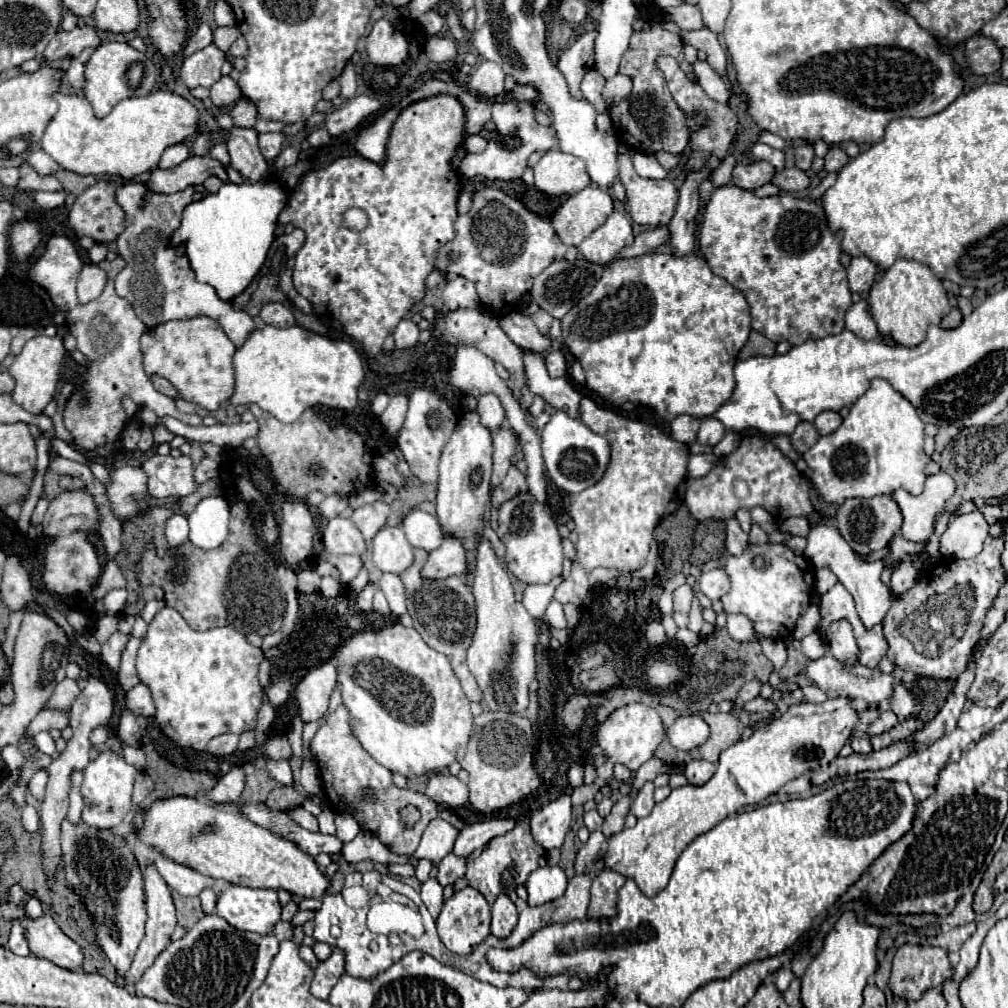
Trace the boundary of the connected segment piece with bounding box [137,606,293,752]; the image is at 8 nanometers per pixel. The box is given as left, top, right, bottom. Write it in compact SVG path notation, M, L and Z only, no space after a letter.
M171 606L161 608L155 618L147 626L147 634L143 636L141 648L137 652L137 676L151 690L153 704L157 708L155 720L159 722L165 736L169 736L181 748L207 750L209 740L221 734L243 734L247 730L255 730L257 714L263 702L271 702L275 710L283 708L293 694L293 686L287 676L277 678L271 686L261 688L257 672L263 660L261 648L255 648L247 642L245 634L237 632L231 626L209 628L205 632L197 632L189 628L185 618Z

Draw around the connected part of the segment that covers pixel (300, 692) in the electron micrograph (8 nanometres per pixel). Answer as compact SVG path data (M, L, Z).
M313 668L295 688L295 702L299 706L303 722L319 720L329 708L329 696L337 680L335 668Z

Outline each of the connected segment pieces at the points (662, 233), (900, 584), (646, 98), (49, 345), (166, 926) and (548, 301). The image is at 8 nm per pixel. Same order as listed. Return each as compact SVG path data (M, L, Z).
M655 226L647 232L641 232L635 242L631 246L627 246L627 250L621 250L621 254L617 258L633 258L633 256L641 256L647 254L651 250L655 250L661 244L667 244L671 238L671 232L667 226Z
M901 562L891 576L889 588L895 596L899 596L899 594L911 590L917 582L919 582L919 570L915 568L915 564L913 562Z
M653 28L649 32L633 32L629 50L627 50L627 54L623 54L623 62L619 66L619 72L633 80L633 90L621 104L617 104L609 110L609 116L613 120L613 130L615 130L617 140L637 152L653 154L653 152L665 150L671 154L679 154L679 152L687 150L691 134L707 124L705 114L687 114L673 100L669 88L667 88L665 76L657 66L657 60L667 54L677 58L681 64L681 70L693 82L697 82L697 74L695 74L693 66L685 60L683 42L681 42L679 34L661 30L661 28Z
M35 336L35 338L31 338L23 346L21 354L15 358L15 362L9 368L9 374L15 378L15 390L11 392L15 404L19 404L21 408L25 408L27 412L31 412L35 416L43 414L45 406L53 400L63 356L65 356L65 346L63 346L63 340L59 336L53 336L53 338Z
M153 862L145 864L145 896L147 896L147 926L145 926L145 938L139 944L139 950L135 954L135 960L127 972L127 980L125 984L135 984L141 974L153 964L153 960L157 958L157 954L171 942L171 934L177 926L177 916L175 916L175 904L173 904L173 896L171 890L165 882L165 878L159 874L159 870L155 868Z
M575 260L575 262L553 262L551 266L547 266L533 282L533 288L531 288L531 296L533 300L543 308L547 310L553 318L563 318L581 298L585 298L591 288L595 286L595 282L601 278L601 272L603 272L605 266L599 266L599 264L591 264L587 260Z

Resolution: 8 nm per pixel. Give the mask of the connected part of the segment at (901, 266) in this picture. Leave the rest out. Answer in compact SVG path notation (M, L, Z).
M897 260L891 268L887 268L883 276L873 284L867 296L867 306L879 334L901 346L917 346L923 342L927 326L939 324L939 320L951 308L941 280L927 266L913 260Z

